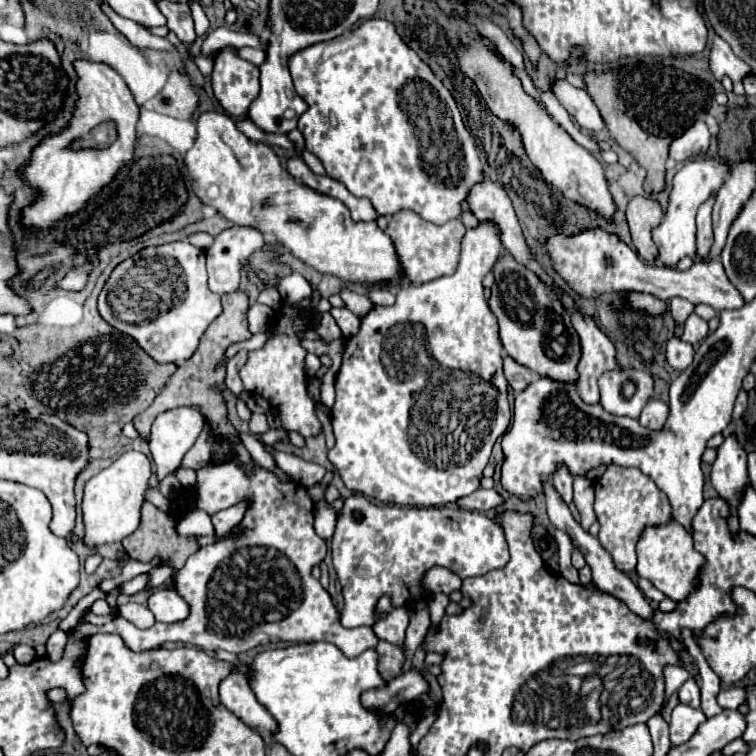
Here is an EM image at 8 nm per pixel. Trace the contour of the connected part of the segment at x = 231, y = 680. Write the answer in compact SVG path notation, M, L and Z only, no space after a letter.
M233 668L231 674L219 684L219 700L227 710L239 716L241 722L259 732L265 742L271 742L277 724L273 716L257 702L253 690L247 684L247 678L239 668Z

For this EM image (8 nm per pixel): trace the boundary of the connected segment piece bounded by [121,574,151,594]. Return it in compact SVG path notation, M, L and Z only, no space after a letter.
M139 574L137 578L125 582L125 584L121 586L121 592L123 592L123 594L135 594L135 592L143 590L143 588L147 586L147 578L151 578L151 576L149 576L149 574Z

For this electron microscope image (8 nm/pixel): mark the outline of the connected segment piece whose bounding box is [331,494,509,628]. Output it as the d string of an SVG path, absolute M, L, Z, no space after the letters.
M361 494L349 496L337 512L331 556L343 586L345 608L341 624L345 628L371 626L377 618L375 604L381 594L391 596L393 606L405 606L415 598L427 596L421 588L421 576L431 566L445 566L461 578L469 578L483 576L509 562L501 526L481 512L453 506L383 506L369 502Z

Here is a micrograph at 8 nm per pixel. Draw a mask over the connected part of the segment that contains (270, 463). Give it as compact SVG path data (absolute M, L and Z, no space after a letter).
M237 432L239 434L239 438L241 438L241 442L243 442L243 446L251 452L251 458L253 460L257 460L263 468L267 468L267 470L275 470L275 474L279 476L279 480L285 480L287 478L287 474L283 474L277 466L275 466L275 460L273 460L273 456L263 448L263 444L257 440L257 438L253 438L253 436L249 436L249 434L243 434L243 432Z

